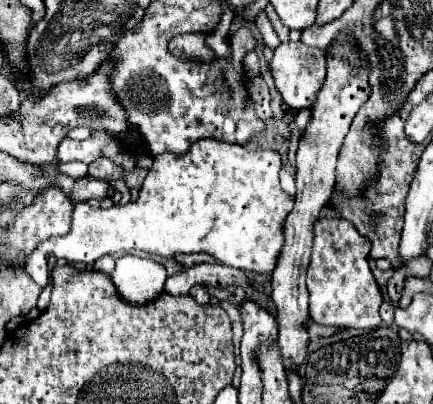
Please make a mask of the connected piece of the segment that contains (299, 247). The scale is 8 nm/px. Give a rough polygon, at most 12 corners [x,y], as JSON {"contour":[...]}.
{"contour":[[337,33],[297,147],[295,207],[271,275],[285,371],[307,359],[305,273],[367,69]]}

